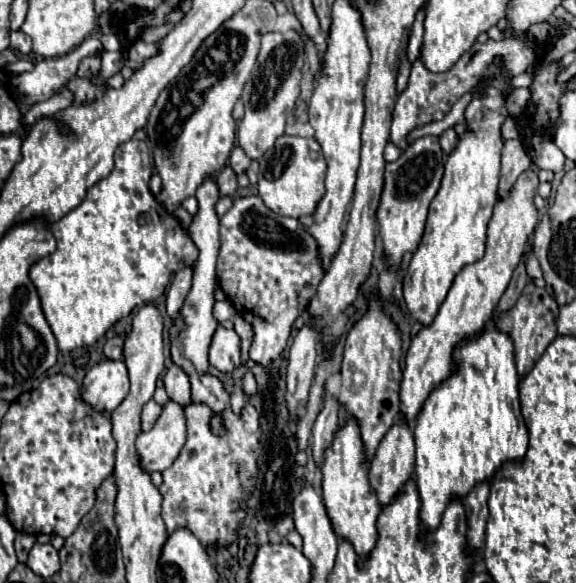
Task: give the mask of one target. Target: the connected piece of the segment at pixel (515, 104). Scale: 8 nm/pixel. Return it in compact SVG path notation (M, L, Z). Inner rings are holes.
M517 88L512 91L506 102L509 116L517 118L525 110L527 102L530 99L530 92L527 88Z

